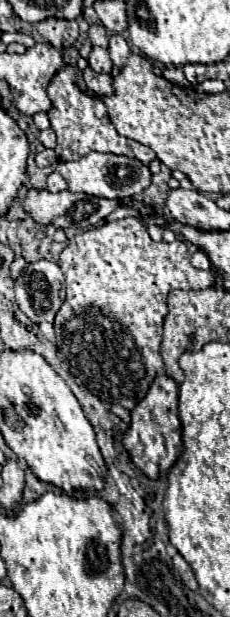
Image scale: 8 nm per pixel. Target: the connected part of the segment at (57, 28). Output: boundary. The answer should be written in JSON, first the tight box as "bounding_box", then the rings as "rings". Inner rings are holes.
{"bounding_box":[34,17,78,47],"rings":[[[48,17],[34,25],[38,33],[52,45],[52,47],[70,47],[78,39],[78,23],[74,19],[56,19]]]}

